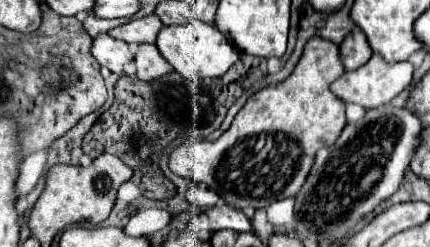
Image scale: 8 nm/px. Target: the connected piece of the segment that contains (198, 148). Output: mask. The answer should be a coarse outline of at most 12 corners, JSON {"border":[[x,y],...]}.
{"border":[[312,37],[288,79],[170,171],[238,209],[296,195],[346,125],[338,45]]}

